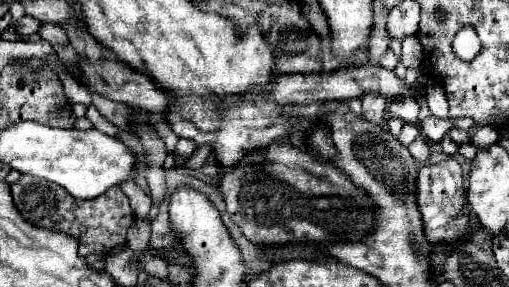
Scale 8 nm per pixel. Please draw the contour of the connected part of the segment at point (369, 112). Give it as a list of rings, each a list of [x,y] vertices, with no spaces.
[[[369,94],[369,96],[363,96],[361,98],[363,102],[363,116],[371,122],[381,122],[383,120],[383,114],[387,110],[387,100],[383,96],[377,96],[377,94]]]

